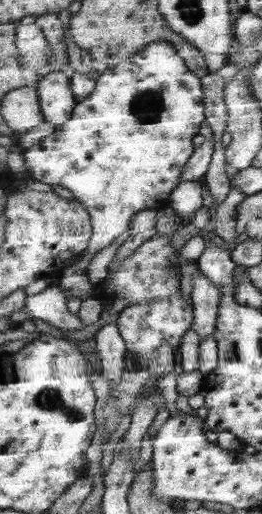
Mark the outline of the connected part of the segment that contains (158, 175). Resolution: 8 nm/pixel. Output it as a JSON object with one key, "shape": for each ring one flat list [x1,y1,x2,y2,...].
{"shape":[[160,41,148,45,143,51,140,51,137,55,128,57,125,61,122,61,115,67,108,67,103,74,97,76,97,87,93,95,89,99,85,99,83,103,78,103,74,109,74,115,70,121,67,121,65,125,58,127,49,137,45,137,41,143,33,145,25,152,26,165,32,178,37,182,47,183,48,185,57,184,58,186,66,187,70,191,70,196,82,201,92,215,93,222,93,238,91,239,89,248,79,255,79,259,75,260,70,266,67,266,59,274,59,286,67,295,76,295,79,299,85,301,88,297,92,297,95,285,89,281,89,265,93,263,93,259,97,257,99,251,103,251,105,247,109,247,117,238,128,233,132,224,132,219,139,212,147,210,158,210,169,204,172,191,181,183,181,176,185,172,185,166,189,164,191,157,196,152,195,137,199,136,201,131,201,123,207,120,206,108,203,105,203,89,201,89,201,79,197,77,188,67,185,65,183,57,177,53,174,45,171,45,168,41]]}

